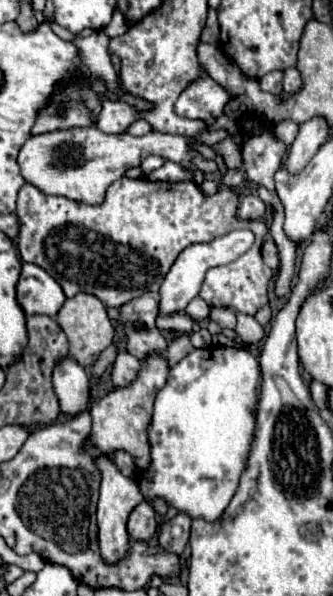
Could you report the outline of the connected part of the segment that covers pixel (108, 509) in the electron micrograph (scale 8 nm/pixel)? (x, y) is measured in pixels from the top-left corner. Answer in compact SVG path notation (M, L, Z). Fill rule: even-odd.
M99 456L93 460L97 470L101 472L101 486L99 486L99 500L97 500L97 526L99 526L99 548L107 562L117 562L129 550L129 534L127 534L127 518L131 510L143 502L139 482L131 480L121 474L115 462L107 456Z

